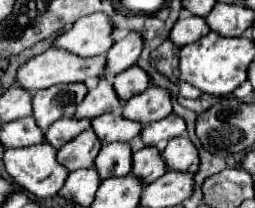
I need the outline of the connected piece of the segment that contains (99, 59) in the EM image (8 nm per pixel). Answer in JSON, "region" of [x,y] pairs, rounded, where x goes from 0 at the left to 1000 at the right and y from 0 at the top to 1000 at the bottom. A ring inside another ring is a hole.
{"region":[[[204,226],[71,332],[63,389],[102,428],[180,428],[227,399],[306,399],[345,370],[400,370],[416,264],[314,274],[259,236]]]}

